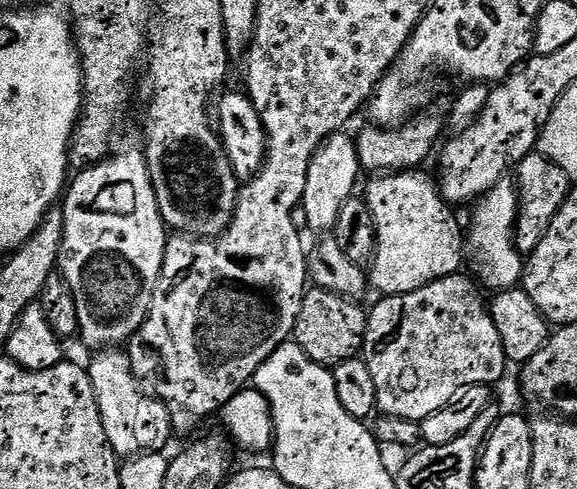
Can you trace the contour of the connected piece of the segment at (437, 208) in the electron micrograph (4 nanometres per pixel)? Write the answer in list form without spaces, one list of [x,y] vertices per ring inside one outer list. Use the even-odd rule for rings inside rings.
[[[400,171],[395,175],[376,175],[371,178],[372,182],[368,185],[368,194],[366,194],[366,200],[370,211],[372,212],[372,218],[374,219],[374,227],[376,228],[376,253],[370,262],[370,285],[371,288],[377,289],[384,295],[391,295],[393,293],[409,293],[410,291],[418,291],[422,287],[426,287],[430,283],[434,283],[438,279],[443,277],[455,277],[461,272],[462,266],[465,264],[466,258],[464,256],[464,243],[466,240],[465,230],[462,228],[462,221],[452,214],[453,206],[449,202],[445,201],[440,196],[437,184],[423,177],[420,171]]]

